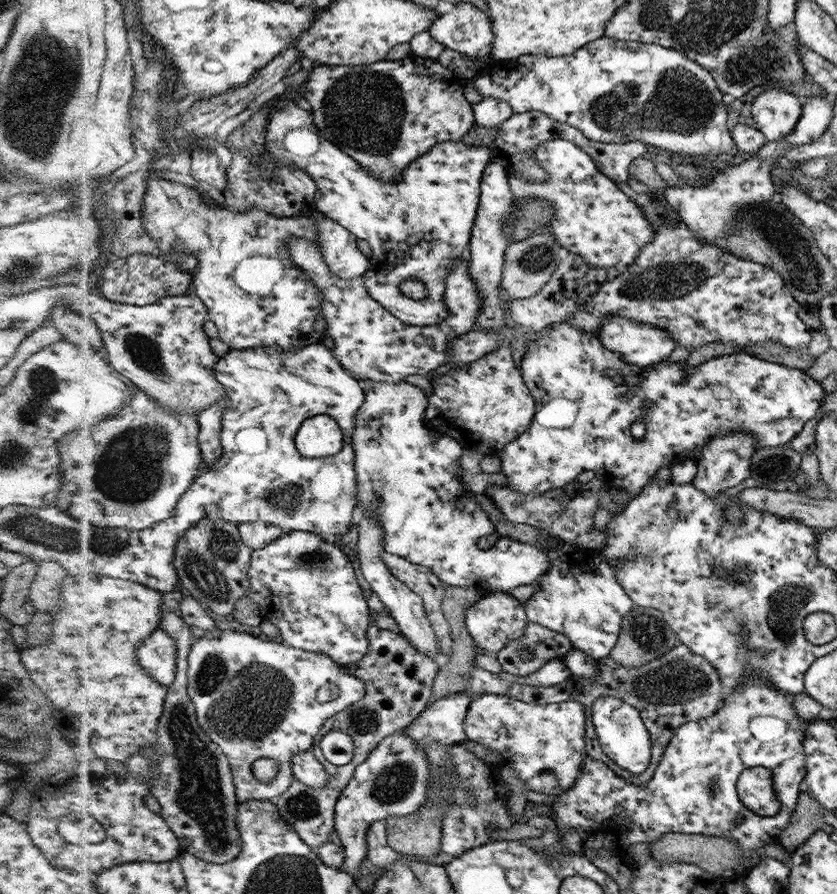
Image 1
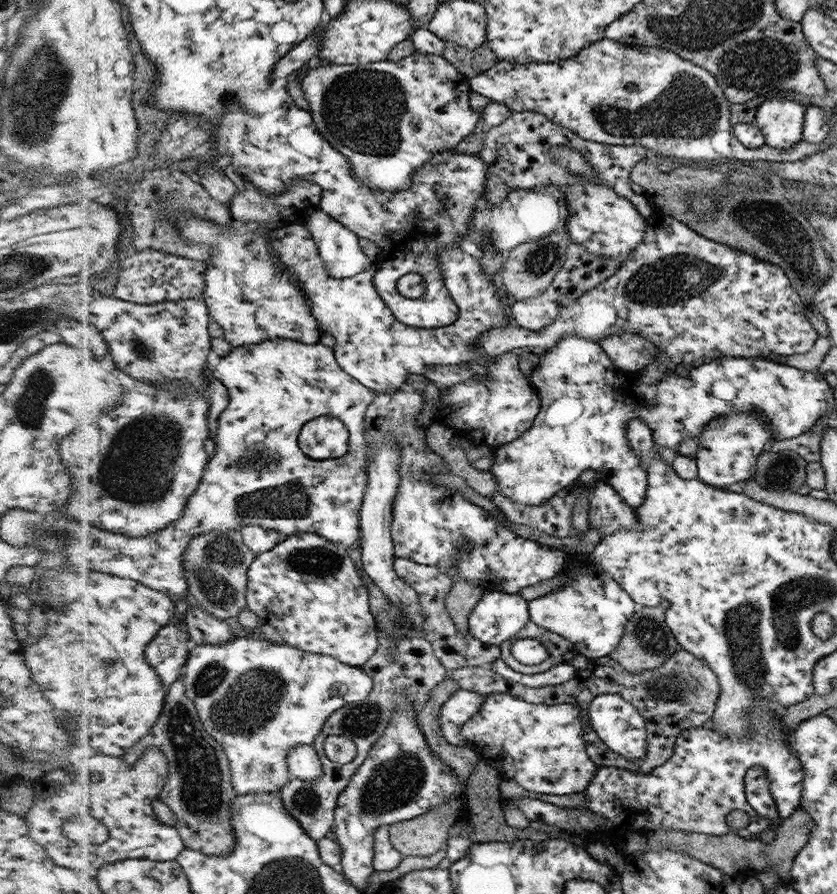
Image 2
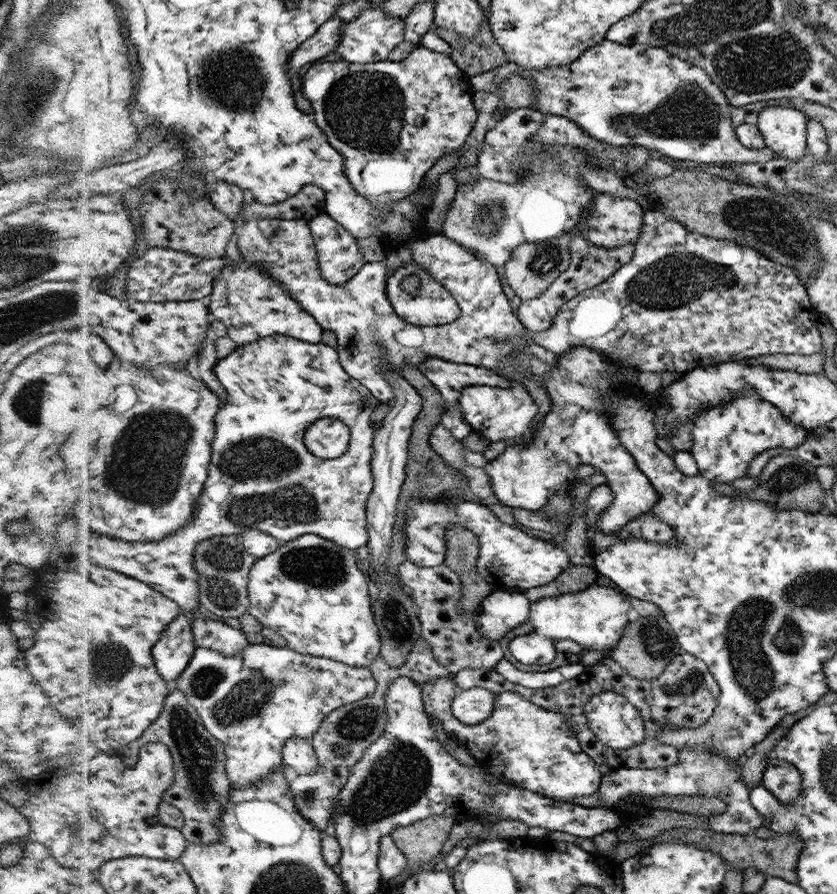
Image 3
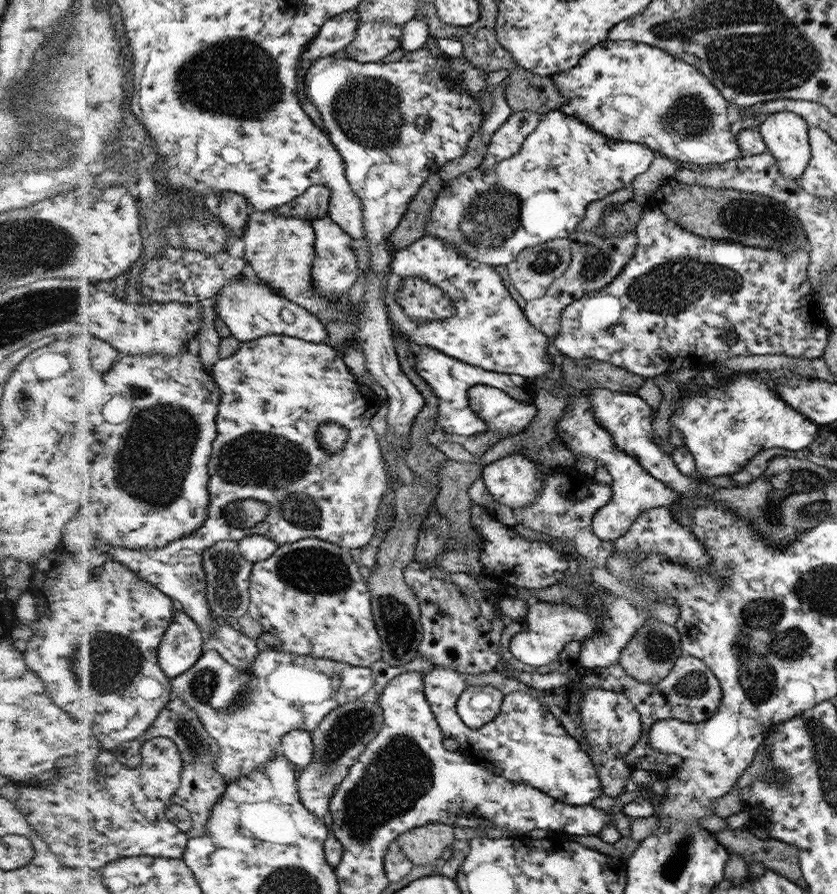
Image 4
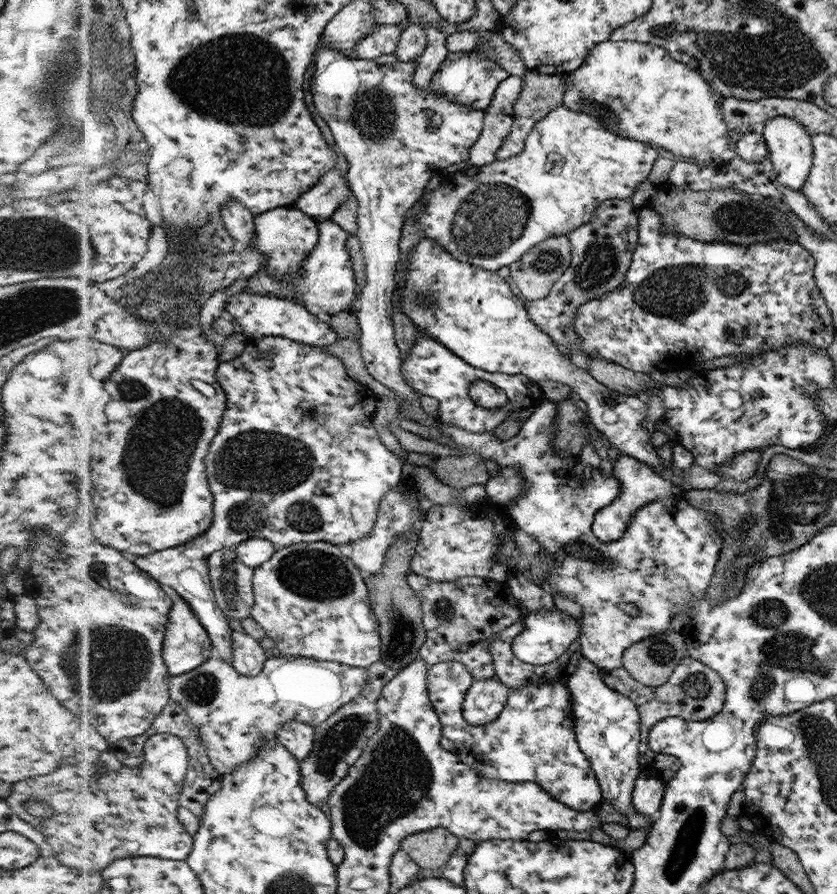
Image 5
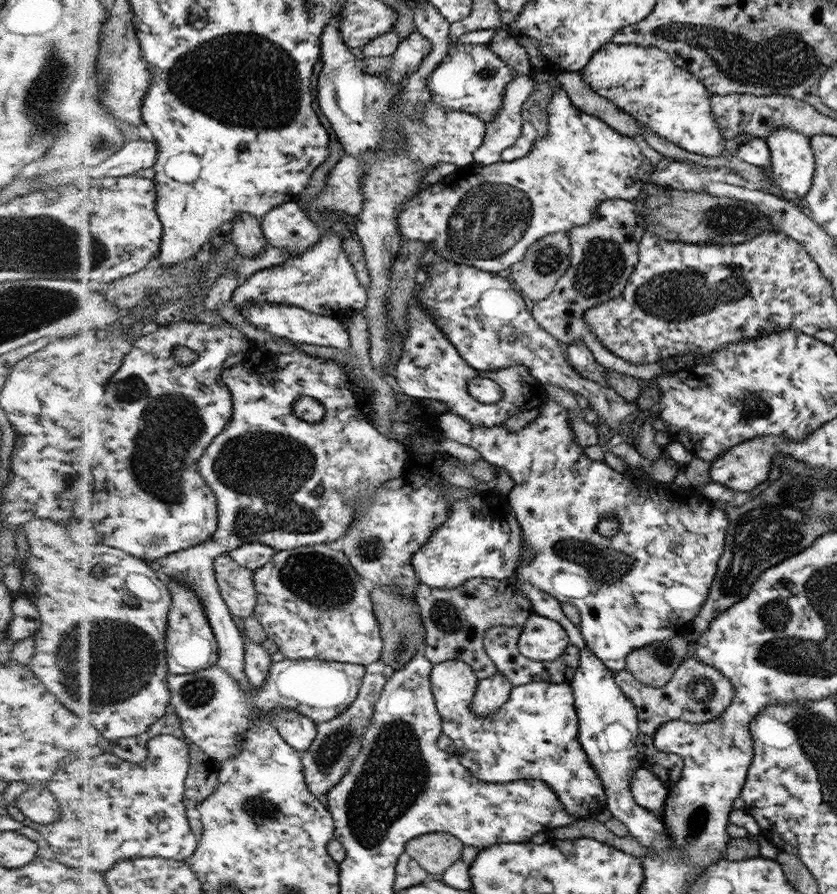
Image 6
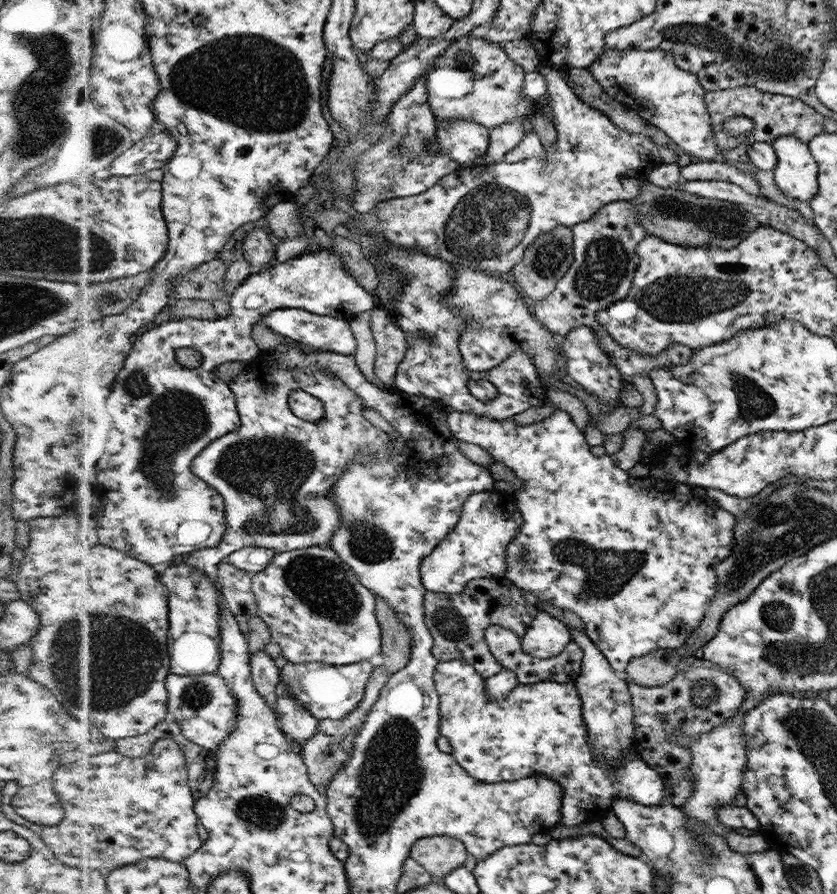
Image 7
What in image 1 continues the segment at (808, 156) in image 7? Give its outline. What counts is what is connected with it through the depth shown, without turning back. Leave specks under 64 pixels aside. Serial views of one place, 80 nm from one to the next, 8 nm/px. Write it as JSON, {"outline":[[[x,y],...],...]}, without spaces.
{"outline":[[[777,87],[766,89],[763,93],[756,95],[751,103],[751,116],[755,122],[754,127],[764,133],[768,142],[786,141],[798,126],[803,109],[804,106],[794,94]]]}

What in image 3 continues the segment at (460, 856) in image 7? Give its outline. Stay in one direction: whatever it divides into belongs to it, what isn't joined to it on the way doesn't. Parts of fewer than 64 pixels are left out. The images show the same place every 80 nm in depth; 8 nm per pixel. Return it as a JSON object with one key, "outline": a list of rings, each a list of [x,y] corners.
{"outline":[[[453,816],[428,817],[414,825],[394,829],[390,835],[408,861],[430,861],[441,854],[454,823]]]}

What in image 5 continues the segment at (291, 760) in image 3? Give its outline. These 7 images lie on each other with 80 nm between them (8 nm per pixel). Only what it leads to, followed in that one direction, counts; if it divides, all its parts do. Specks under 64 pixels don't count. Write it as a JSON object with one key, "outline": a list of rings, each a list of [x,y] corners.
{"outline":[[[293,720],[279,733],[279,742],[287,746],[300,761],[306,760],[315,749],[317,728]]]}

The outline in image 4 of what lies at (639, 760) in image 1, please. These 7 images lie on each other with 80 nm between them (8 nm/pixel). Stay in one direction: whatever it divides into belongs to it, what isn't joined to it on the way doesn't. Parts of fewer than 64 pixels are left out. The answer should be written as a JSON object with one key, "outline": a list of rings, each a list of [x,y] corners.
{"outline":[[[586,686],[582,699],[578,701],[578,708],[584,737],[591,744],[584,744],[583,748],[595,762],[603,793],[617,798],[629,788],[631,772],[634,771],[625,764],[625,756],[643,734],[639,712],[625,695],[604,689],[590,689],[590,686]]]}

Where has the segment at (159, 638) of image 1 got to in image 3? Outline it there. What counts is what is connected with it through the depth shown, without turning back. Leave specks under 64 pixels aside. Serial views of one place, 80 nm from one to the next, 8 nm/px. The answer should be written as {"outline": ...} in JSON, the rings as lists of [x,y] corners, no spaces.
{"outline":[[[183,612],[168,627],[161,641],[154,648],[154,658],[160,673],[175,685],[192,664],[196,649],[195,625],[192,615]]]}

